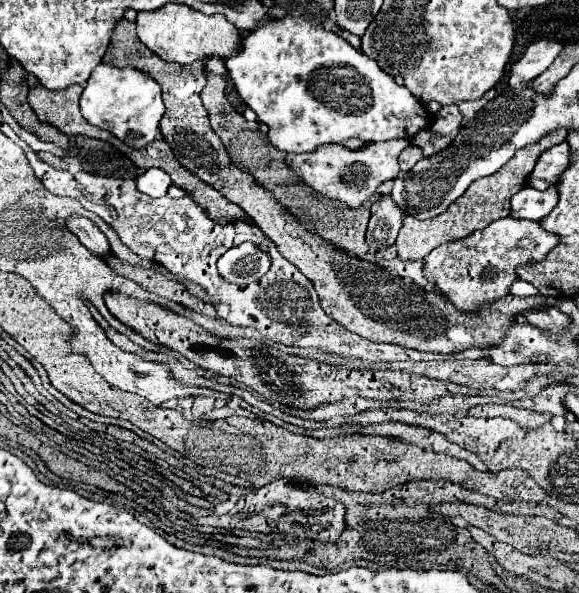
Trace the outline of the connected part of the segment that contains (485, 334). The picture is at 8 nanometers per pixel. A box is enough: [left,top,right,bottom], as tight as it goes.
[103,18,563,354]

